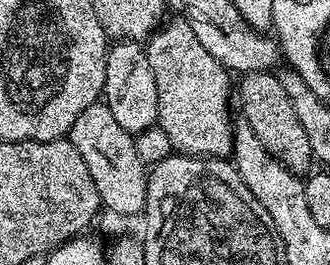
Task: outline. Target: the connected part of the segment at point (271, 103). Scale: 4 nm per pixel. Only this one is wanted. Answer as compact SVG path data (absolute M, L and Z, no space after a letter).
M274 72L242 74L237 81L237 105L238 101L243 108L242 120L253 127L253 135L257 135L261 147L265 147L269 155L273 155L289 172L296 175L306 174L312 168L309 135L305 135L305 127L301 127L297 120L297 111L293 111L293 103L289 103L289 95L285 87L281 87Z

